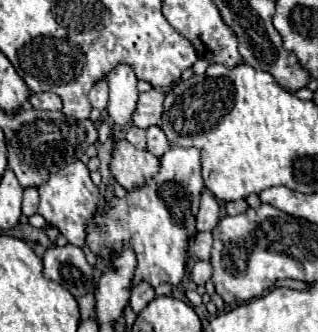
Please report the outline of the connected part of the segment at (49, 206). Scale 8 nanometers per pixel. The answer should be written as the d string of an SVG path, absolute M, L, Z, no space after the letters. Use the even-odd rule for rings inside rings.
M75 160L67 168L59 170L51 176L43 186L39 186L39 214L47 220L49 226L57 226L61 234L69 240L69 244L83 248L85 246L85 224L95 214L99 204L99 190L89 178L89 170L81 160Z

